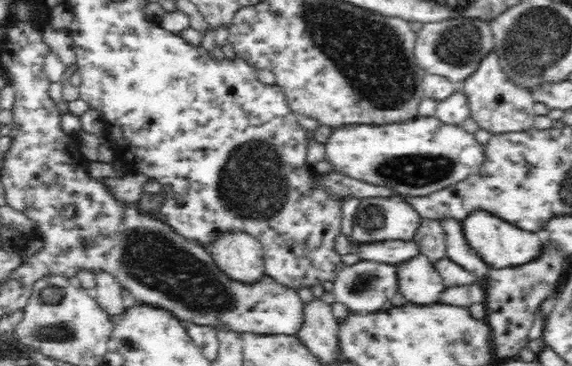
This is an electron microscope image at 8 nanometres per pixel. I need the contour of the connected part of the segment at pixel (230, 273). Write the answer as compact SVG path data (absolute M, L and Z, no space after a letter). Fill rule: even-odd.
M243 232L222 237L207 250L226 277L237 283L252 284L266 276L263 246L256 238Z

